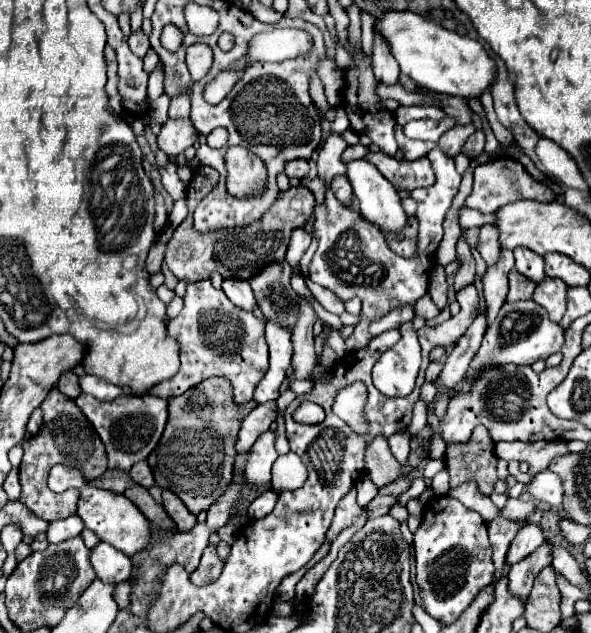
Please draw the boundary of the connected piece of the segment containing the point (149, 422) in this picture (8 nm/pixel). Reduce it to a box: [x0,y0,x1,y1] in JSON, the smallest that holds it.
[75,395,167,471]

